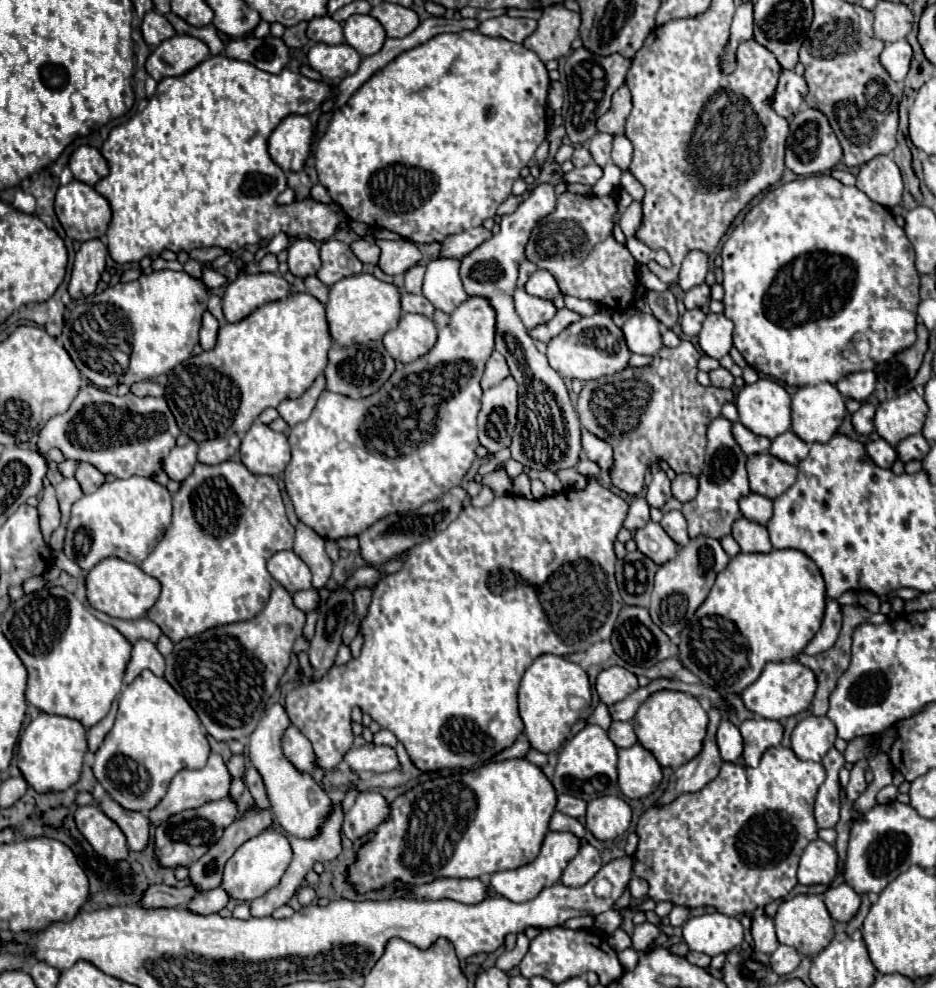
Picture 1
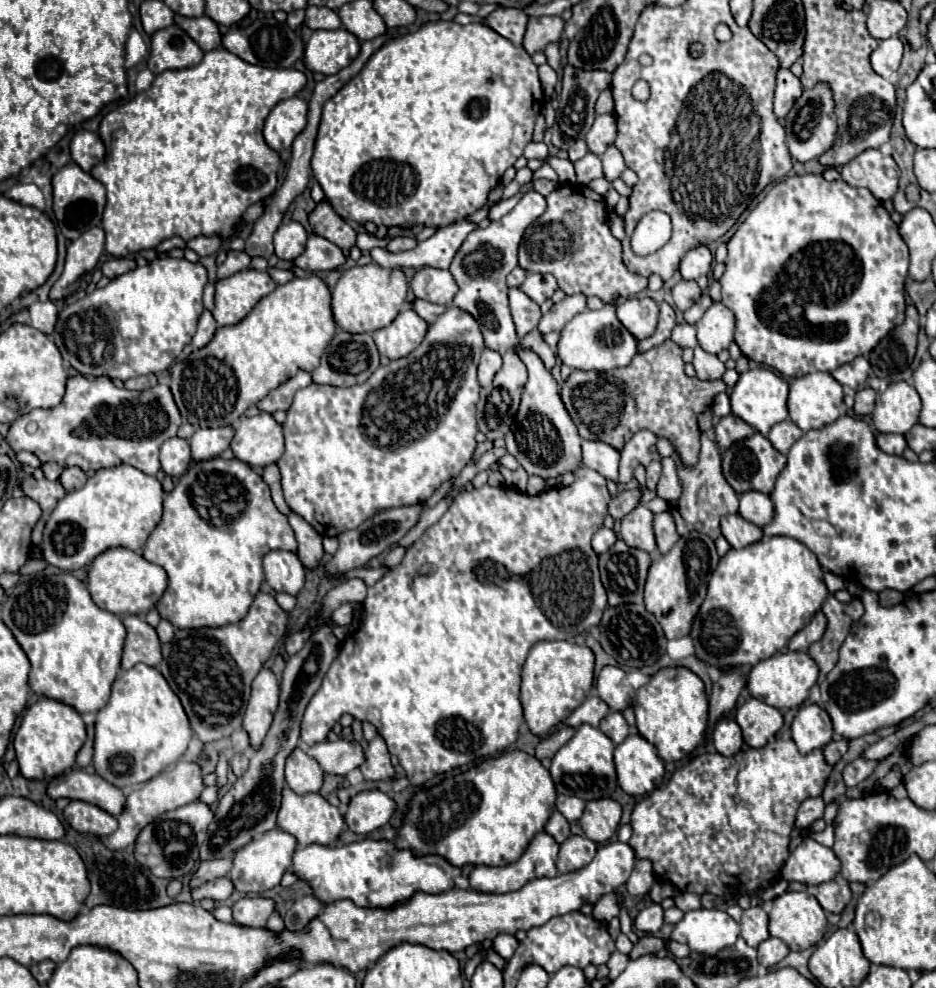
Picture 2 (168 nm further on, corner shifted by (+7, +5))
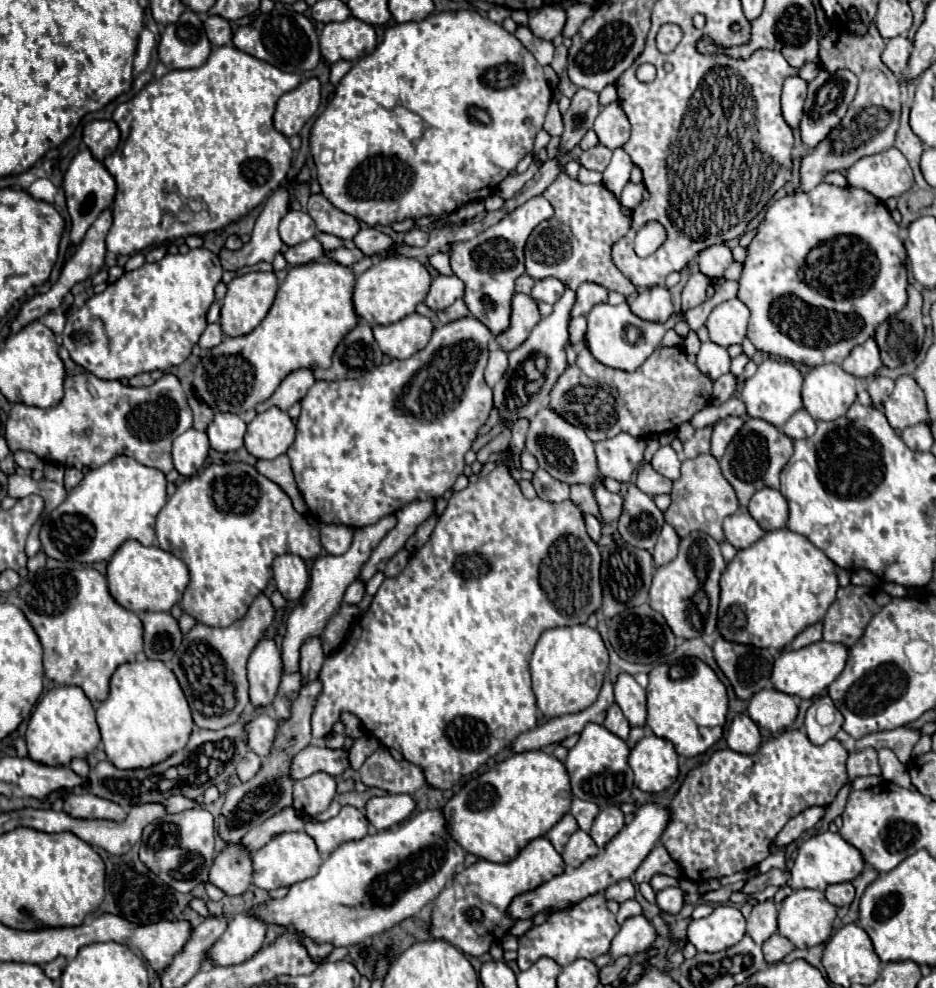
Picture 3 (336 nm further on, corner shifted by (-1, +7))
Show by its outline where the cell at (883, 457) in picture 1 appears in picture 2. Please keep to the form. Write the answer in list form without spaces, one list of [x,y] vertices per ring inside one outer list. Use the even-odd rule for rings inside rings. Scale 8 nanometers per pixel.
[[[878,433],[876,443],[888,455],[900,455],[906,449],[904,435],[882,435],[882,433]]]

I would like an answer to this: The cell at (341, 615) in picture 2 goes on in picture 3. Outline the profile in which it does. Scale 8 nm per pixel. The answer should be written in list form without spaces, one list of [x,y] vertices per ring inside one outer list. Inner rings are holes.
[[[356,579],[348,589],[346,589],[346,595],[344,595],[344,601],[350,603],[350,605],[358,605],[364,597],[364,591],[366,591],[366,583],[362,579]]]

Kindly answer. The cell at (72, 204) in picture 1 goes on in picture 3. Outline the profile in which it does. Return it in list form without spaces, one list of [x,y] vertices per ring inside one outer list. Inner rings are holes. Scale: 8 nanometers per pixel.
[[[84,149],[84,151],[80,151],[80,153],[72,159],[72,163],[70,163],[70,167],[68,167],[66,175],[64,175],[64,193],[66,193],[68,213],[70,213],[70,217],[72,217],[70,239],[72,239],[72,243],[78,247],[78,245],[82,243],[82,239],[84,239],[88,227],[96,221],[98,213],[100,213],[102,209],[108,209],[108,207],[112,205],[114,195],[116,195],[116,181],[114,181],[114,177],[108,173],[108,169],[106,169],[98,159],[94,159],[94,155],[92,155],[88,149]]]

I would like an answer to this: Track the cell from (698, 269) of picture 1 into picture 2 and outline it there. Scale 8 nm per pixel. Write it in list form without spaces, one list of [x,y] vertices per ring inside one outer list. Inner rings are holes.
[[[700,245],[696,249],[690,249],[682,261],[680,261],[680,275],[682,279],[698,279],[700,275],[706,275],[710,271],[712,253],[706,245]]]

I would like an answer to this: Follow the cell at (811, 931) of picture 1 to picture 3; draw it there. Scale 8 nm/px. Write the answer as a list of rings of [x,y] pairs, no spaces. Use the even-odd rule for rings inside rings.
[[[798,889],[788,895],[778,909],[778,933],[794,943],[798,949],[808,949],[820,943],[826,943],[832,935],[832,923],[836,919],[836,907],[830,905],[822,891],[814,889]]]

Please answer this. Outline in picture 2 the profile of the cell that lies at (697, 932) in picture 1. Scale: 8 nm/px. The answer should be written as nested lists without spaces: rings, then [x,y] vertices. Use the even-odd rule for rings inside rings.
[[[696,909],[696,911],[684,913],[682,921],[674,925],[670,941],[684,943],[692,951],[698,951],[698,953],[714,955],[720,949],[732,947],[736,943],[736,939],[738,939],[738,933],[740,933],[740,925],[726,911],[720,911],[720,909]]]

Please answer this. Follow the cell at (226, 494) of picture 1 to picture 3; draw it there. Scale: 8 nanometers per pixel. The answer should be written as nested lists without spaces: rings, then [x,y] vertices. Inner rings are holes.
[[[246,463],[208,465],[194,477],[184,479],[158,513],[156,535],[160,547],[180,557],[190,569],[190,583],[182,597],[184,613],[192,615],[198,623],[214,627],[232,625],[246,615],[250,601],[254,601],[254,597],[262,593],[272,579],[272,561],[276,555],[292,553],[304,561],[322,555],[318,529],[314,529],[306,517],[294,509],[290,497],[280,489],[280,485]]]

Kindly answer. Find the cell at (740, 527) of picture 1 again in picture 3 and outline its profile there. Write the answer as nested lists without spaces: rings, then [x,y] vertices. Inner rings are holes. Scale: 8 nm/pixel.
[[[740,509],[734,515],[726,517],[722,529],[724,529],[724,539],[730,545],[734,545],[736,549],[746,549],[764,535],[764,531],[754,521],[754,517],[744,509]]]

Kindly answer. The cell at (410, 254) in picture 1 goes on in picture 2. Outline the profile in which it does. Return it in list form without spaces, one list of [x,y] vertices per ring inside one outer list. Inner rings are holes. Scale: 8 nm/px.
[[[396,237],[396,239],[392,239],[392,241],[386,245],[386,251],[390,251],[390,253],[400,253],[400,251],[408,251],[408,249],[414,249],[414,247],[416,247],[416,239]]]

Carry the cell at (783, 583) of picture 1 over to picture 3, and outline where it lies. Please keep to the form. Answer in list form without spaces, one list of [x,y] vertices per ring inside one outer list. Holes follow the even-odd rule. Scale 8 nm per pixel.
[[[774,529],[766,531],[764,537],[748,549],[740,549],[736,553],[736,557],[722,573],[720,587],[722,593],[718,609],[718,633],[722,633],[722,637],[728,641],[742,641],[746,645],[784,649],[802,629],[822,621],[828,607],[836,599],[838,577],[834,561],[816,545],[812,545],[804,535],[798,535],[790,529]]]

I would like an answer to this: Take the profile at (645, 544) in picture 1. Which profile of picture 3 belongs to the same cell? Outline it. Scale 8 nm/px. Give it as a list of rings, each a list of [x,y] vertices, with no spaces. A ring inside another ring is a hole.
[[[630,483],[622,503],[622,515],[618,519],[620,537],[636,549],[652,551],[662,525],[664,515],[656,507],[654,499]]]

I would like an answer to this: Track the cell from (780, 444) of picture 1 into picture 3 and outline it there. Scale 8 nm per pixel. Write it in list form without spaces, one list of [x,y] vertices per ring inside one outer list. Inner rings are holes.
[[[800,409],[798,413],[794,413],[794,417],[790,417],[790,421],[784,425],[782,431],[790,439],[806,439],[806,437],[814,435],[816,421],[810,417],[810,413],[806,409]]]

